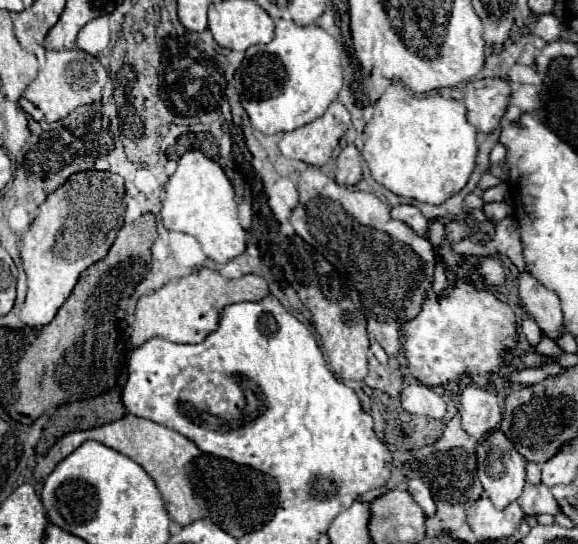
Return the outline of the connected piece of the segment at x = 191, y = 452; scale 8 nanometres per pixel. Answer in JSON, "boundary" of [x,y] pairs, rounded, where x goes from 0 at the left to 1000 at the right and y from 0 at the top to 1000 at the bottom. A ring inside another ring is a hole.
{"boundary":[[[218,761],[211,772],[180,779],[173,787],[156,787],[156,790],[145,790],[145,794],[114,798],[111,805],[104,805],[87,824],[87,831],[76,838],[76,846],[66,849],[66,857],[59,860],[59,879],[73,886],[97,860],[100,849],[107,849],[114,838],[121,838],[149,809],[170,809],[170,813],[218,835],[232,849],[239,849],[263,875],[270,893],[277,897],[280,915],[287,923],[287,938],[291,938],[291,945],[301,960],[308,960],[311,967],[325,967],[343,952],[343,923],[336,915],[332,890],[322,875],[322,853],[343,838],[343,820],[332,809],[325,809],[322,801],[308,798],[304,790],[294,790],[280,779],[270,779],[263,772],[249,772],[249,768],[239,768],[239,765],[228,765],[228,761]]]}

